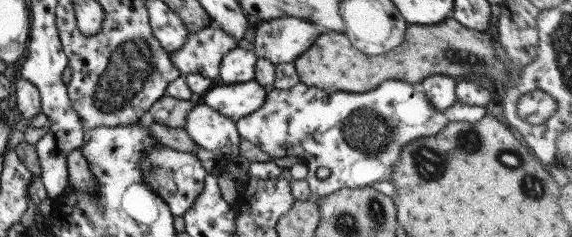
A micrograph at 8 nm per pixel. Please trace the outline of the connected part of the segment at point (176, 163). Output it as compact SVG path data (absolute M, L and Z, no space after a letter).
M157 145L157 148L151 148L143 154L141 171L147 185L166 203L170 214L174 216L182 216L189 210L195 198L203 191L207 175L193 153L180 152L163 145Z

